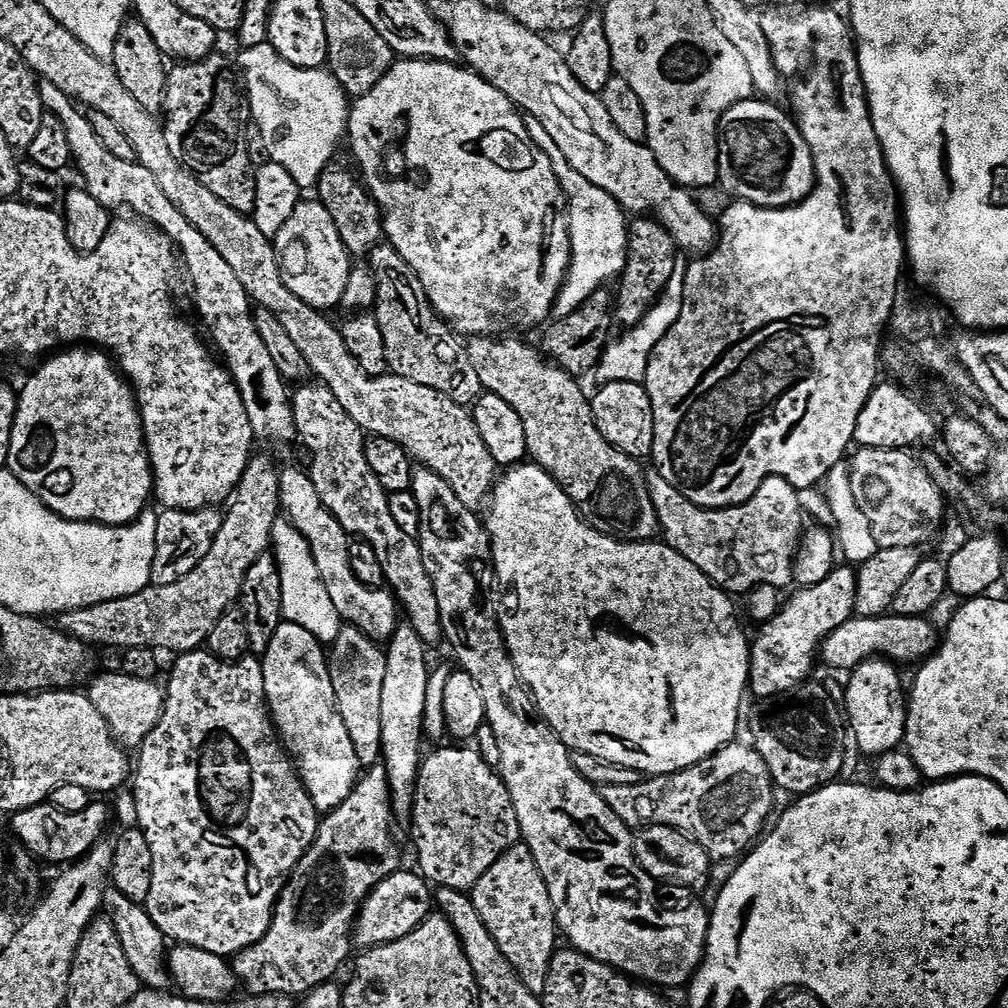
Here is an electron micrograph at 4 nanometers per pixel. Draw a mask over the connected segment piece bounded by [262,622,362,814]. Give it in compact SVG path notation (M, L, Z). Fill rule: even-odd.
M281 622L274 638L270 638L270 646L262 657L264 665L264 697L268 699L268 711L272 714L272 723L292 761L300 779L304 781L304 789L310 794L317 813L333 812L354 790L356 781L362 775L362 765L354 750L354 742L350 742L350 734L346 730L346 722L342 722L342 714L338 712L334 698L334 682L330 682L328 657L325 645L310 634L310 630L302 630L302 626Z

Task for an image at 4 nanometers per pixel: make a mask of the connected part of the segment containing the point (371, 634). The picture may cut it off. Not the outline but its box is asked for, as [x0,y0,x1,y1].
[280,467,402,642]

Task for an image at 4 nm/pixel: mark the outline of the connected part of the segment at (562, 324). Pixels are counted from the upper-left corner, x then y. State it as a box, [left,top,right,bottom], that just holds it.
[543,287,614,378]

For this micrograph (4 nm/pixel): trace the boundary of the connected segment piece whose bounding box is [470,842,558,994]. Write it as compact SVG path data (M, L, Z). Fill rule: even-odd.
M518 842L513 848L507 848L498 862L478 878L470 895L482 922L486 922L486 930L490 930L494 942L498 942L498 950L506 954L510 966L514 966L529 990L543 993L552 954L558 948L558 929L550 890L546 890L538 862L534 862L534 854L530 854L527 844Z

